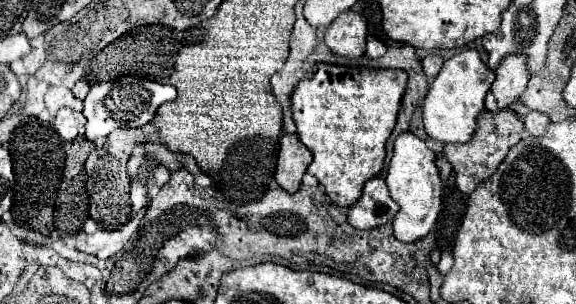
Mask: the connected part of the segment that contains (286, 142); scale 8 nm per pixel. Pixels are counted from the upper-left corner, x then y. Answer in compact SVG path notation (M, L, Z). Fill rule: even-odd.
M284 134L280 138L280 152L276 164L276 182L290 194L294 194L300 184L302 176L312 162L312 152L300 142L296 134Z

